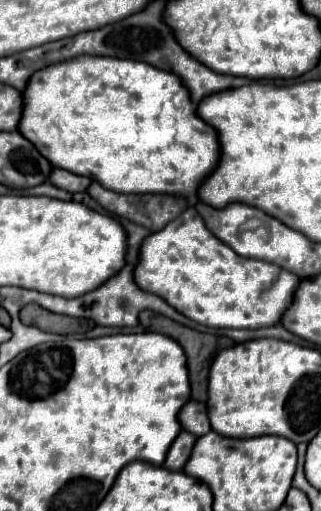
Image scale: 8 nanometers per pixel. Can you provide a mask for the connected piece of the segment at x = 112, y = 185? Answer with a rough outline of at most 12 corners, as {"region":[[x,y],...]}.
{"region":[[74,57],[20,133],[54,167],[196,205],[218,131],[182,79]]}

